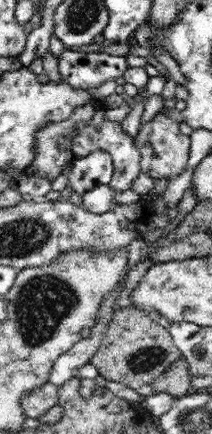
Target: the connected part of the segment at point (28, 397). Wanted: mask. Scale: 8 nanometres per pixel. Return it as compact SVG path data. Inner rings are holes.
M50 382L35 386L19 398L24 417L40 418L58 404L58 386Z

